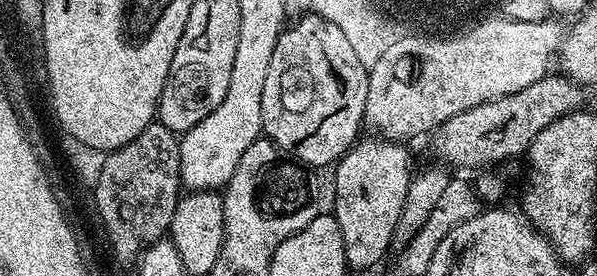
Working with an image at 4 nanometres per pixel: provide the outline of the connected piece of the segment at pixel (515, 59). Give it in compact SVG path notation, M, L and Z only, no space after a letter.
M505 16L497 17L478 22L463 34L450 32L440 40L415 36L381 51L368 70L365 125L387 140L429 135L452 116L476 108L476 104L520 92L520 88L547 77L564 30L554 20L513 22Z

